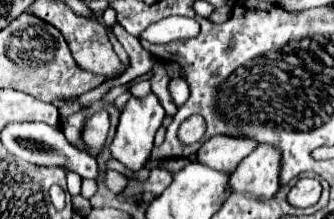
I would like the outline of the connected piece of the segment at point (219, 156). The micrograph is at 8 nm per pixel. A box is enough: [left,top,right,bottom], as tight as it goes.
[199,135,259,173]

